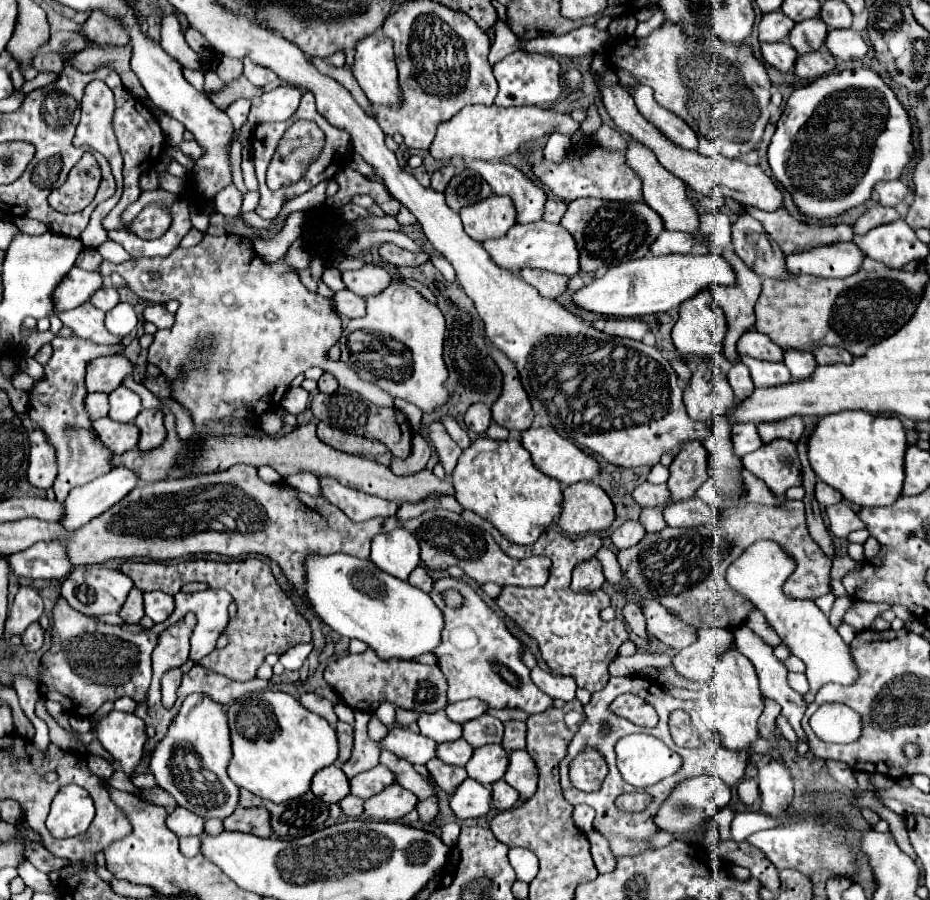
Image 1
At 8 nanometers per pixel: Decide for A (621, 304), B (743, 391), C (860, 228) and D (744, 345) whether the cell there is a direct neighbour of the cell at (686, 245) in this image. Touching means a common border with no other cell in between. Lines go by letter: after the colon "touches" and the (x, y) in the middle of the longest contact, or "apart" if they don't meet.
A: touches (679, 254)
B: apart
C: apart
D: apart

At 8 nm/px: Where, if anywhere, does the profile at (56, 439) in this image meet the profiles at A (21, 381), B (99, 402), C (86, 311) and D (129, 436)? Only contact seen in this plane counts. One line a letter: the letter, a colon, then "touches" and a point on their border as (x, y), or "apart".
A: touches (31, 387)
B: touches (86, 407)
C: touches (95, 342)
D: touches (101, 439)

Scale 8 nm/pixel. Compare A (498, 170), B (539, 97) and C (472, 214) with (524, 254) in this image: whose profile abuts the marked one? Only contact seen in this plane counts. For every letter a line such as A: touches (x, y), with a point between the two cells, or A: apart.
A: touches (528, 222)
B: apart
C: touches (500, 236)

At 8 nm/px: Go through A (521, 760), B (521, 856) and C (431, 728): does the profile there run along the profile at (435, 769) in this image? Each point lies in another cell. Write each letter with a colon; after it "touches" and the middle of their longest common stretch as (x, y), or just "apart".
A: apart
B: apart
C: apart

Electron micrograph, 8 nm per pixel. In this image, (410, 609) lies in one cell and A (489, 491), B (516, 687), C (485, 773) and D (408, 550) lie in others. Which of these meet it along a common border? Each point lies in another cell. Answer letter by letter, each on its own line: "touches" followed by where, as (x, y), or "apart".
A: apart
B: touches (442, 617)
C: apart
D: touches (385, 570)

